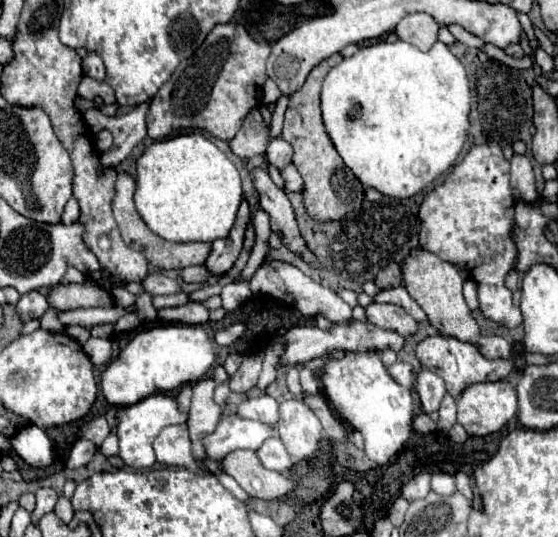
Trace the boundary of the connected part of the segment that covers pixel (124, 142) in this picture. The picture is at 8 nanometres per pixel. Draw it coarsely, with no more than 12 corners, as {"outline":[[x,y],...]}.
{"outline":[[150,100],[124,116],[84,112],[88,126],[104,126],[114,136],[112,150],[100,154],[116,166],[146,136]]}

